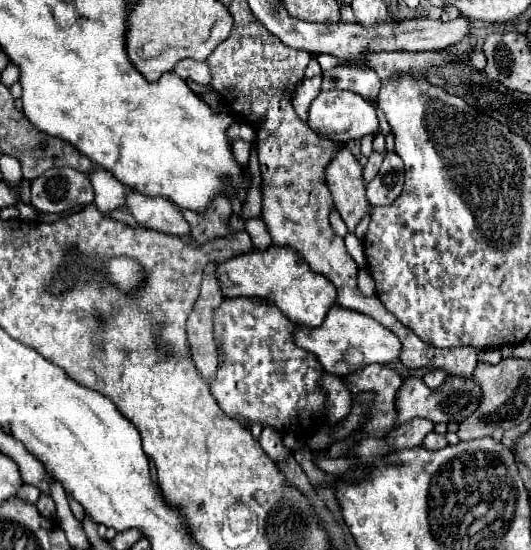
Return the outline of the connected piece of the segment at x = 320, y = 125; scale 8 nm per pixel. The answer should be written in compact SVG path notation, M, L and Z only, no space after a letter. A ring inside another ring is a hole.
M329 90L319 92L319 96L309 106L309 128L317 134L335 140L335 142L347 142L353 138L363 138L365 134L377 134L379 132L379 120L377 120L377 108L373 102L365 100L363 96L347 90Z

